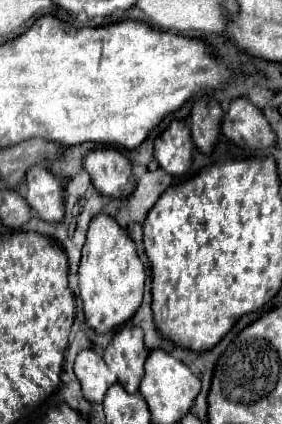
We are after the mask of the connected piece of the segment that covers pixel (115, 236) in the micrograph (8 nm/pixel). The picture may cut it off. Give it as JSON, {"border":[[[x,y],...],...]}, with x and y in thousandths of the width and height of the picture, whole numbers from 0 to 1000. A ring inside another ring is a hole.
{"border":[[[379,505],[330,509],[316,542],[309,542],[309,575],[294,580],[294,604],[280,623],[280,693],[294,708],[309,764],[344,783],[387,783],[443,764],[479,741],[479,731],[500,722],[507,679],[514,679],[514,627],[486,604],[486,580],[465,566],[457,547],[443,538],[422,538],[415,519]]]}

